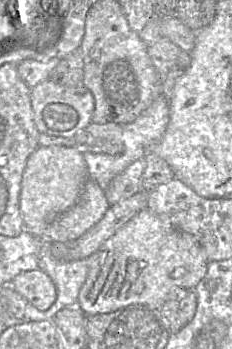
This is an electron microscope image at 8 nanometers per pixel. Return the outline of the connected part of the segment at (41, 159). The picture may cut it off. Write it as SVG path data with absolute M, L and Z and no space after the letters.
M66 146L37 147L27 160L21 181L20 211L24 230L42 238L51 221L75 205L88 179L83 153Z

